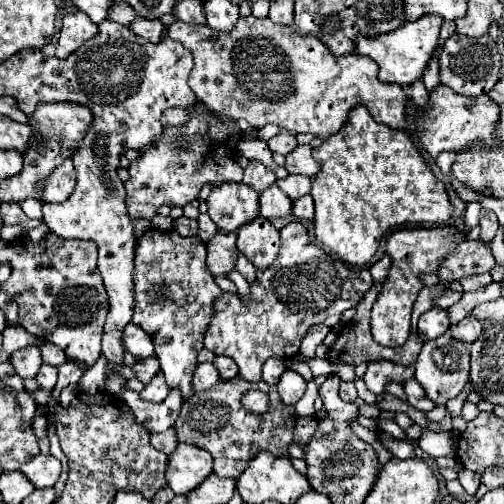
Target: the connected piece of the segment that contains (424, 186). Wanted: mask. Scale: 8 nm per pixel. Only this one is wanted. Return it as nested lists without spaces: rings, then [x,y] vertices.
[[[364,105],[354,107],[344,127],[324,139],[318,149],[314,149],[314,159],[322,163],[320,173],[312,179],[310,191],[316,205],[316,239],[354,267],[364,267],[372,259],[386,231],[404,225],[442,225],[454,211],[444,183],[438,181],[428,169],[412,139],[402,129],[396,131],[388,125],[376,123]]]

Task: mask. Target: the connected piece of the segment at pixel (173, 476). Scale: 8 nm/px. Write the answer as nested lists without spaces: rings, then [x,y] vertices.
[[[178,443],[176,453],[168,457],[166,481],[176,495],[186,495],[196,489],[212,473],[212,455],[200,447]]]

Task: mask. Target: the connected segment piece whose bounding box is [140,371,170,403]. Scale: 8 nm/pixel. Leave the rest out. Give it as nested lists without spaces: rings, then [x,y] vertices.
[[[160,371],[160,373],[156,373],[156,375],[152,377],[152,381],[150,381],[148,385],[144,385],[144,389],[140,391],[140,397],[142,397],[144,401],[160,403],[160,401],[166,399],[168,391],[170,391],[170,387],[164,383],[164,373]]]

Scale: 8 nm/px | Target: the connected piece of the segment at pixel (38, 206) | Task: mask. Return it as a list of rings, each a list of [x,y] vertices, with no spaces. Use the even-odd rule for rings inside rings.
[[[26,199],[24,203],[20,203],[20,207],[24,209],[24,213],[32,219],[42,219],[42,203],[40,201],[34,201],[34,199]]]

